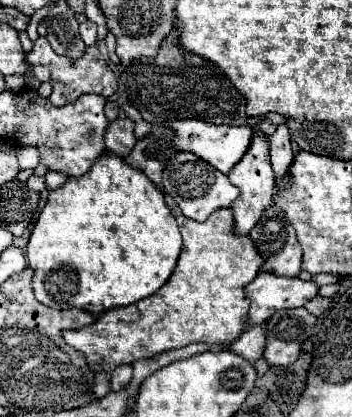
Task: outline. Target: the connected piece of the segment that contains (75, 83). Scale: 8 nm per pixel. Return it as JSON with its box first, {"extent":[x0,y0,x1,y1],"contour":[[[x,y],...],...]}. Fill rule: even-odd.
{"extent":[25,37,117,107],"contour":[[[43,37],[43,43],[35,43],[33,51],[29,55],[25,55],[25,61],[31,65],[43,65],[51,71],[53,93],[51,93],[49,101],[55,107],[63,107],[63,105],[79,99],[85,93],[97,93],[103,97],[111,97],[117,91],[117,79],[113,79],[113,71],[107,65],[107,61],[101,57],[97,47],[87,47],[83,59],[67,59],[67,57],[55,55],[51,45],[47,43],[47,37]]]}

